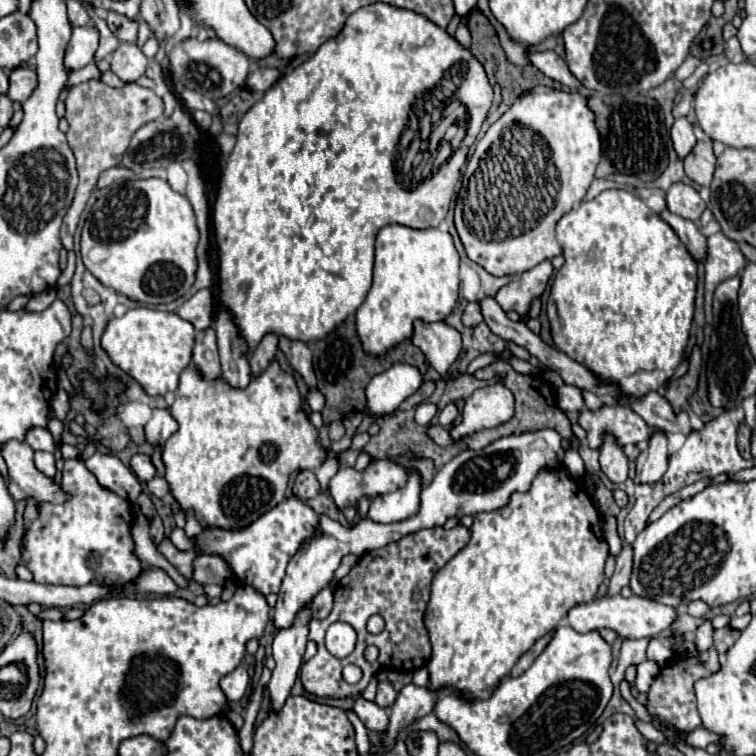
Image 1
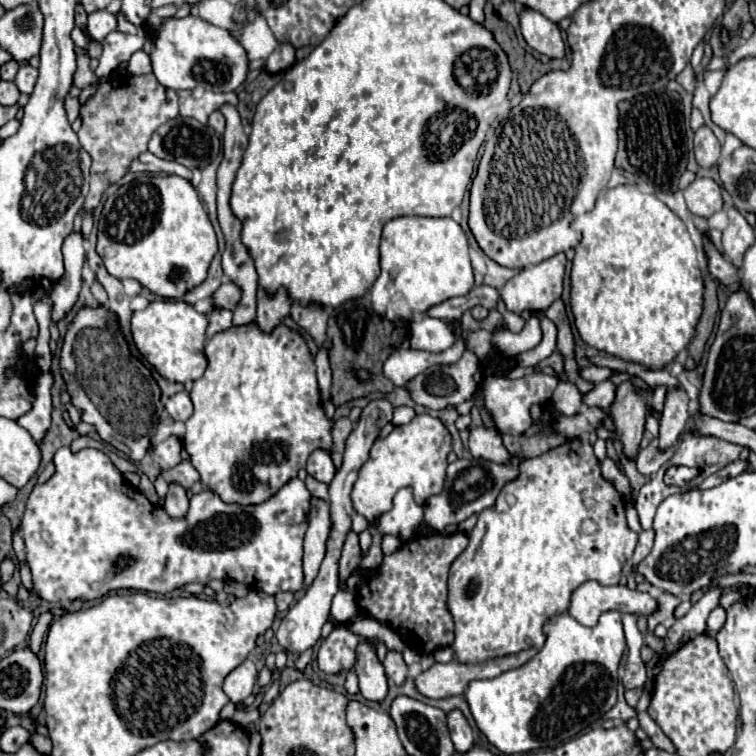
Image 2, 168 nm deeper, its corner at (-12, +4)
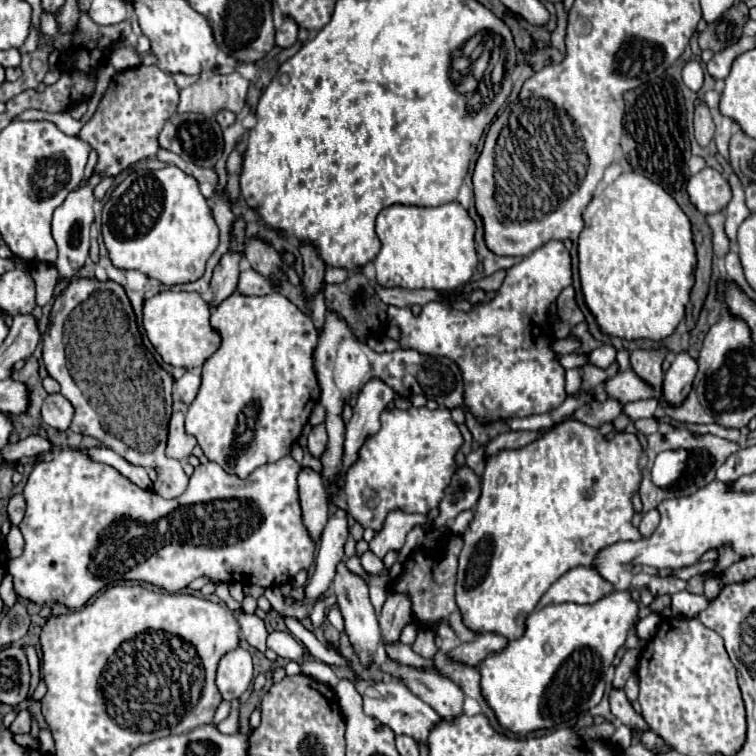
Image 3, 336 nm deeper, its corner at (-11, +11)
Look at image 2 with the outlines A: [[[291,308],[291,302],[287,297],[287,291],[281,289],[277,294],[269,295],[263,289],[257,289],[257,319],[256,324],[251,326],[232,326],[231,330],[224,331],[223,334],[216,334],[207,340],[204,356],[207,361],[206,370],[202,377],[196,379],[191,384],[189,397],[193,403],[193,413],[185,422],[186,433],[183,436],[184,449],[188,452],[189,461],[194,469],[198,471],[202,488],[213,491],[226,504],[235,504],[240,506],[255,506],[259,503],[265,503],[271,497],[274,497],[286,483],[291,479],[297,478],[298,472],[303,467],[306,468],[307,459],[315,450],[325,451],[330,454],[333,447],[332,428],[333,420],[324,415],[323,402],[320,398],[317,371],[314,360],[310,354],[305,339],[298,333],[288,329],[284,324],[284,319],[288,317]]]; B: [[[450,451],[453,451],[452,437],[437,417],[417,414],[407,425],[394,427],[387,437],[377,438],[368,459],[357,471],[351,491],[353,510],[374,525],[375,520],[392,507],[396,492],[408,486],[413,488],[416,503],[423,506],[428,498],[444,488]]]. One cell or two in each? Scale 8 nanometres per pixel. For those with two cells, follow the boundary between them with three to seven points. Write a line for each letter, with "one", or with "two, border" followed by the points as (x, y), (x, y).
A: two, border (256, 324), (266, 333), (270, 332), (280, 323), (283, 324)
B: one

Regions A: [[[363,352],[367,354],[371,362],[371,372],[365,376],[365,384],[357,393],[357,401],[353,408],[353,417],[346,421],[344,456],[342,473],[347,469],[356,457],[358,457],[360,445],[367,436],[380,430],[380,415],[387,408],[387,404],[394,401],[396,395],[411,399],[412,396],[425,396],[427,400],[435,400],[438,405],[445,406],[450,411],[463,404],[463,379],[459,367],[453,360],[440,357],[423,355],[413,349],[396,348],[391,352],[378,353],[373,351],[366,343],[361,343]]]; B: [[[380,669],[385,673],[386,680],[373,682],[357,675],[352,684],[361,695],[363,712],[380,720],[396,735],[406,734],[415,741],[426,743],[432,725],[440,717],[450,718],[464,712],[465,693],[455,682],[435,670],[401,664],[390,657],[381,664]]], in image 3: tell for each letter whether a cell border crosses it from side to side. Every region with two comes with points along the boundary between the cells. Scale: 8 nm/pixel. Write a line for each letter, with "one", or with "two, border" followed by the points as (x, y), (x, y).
A: two, border (365, 383), (376, 376), (396, 394)
B: two, border (387, 678), (393, 678), (403, 683), (440, 716)

